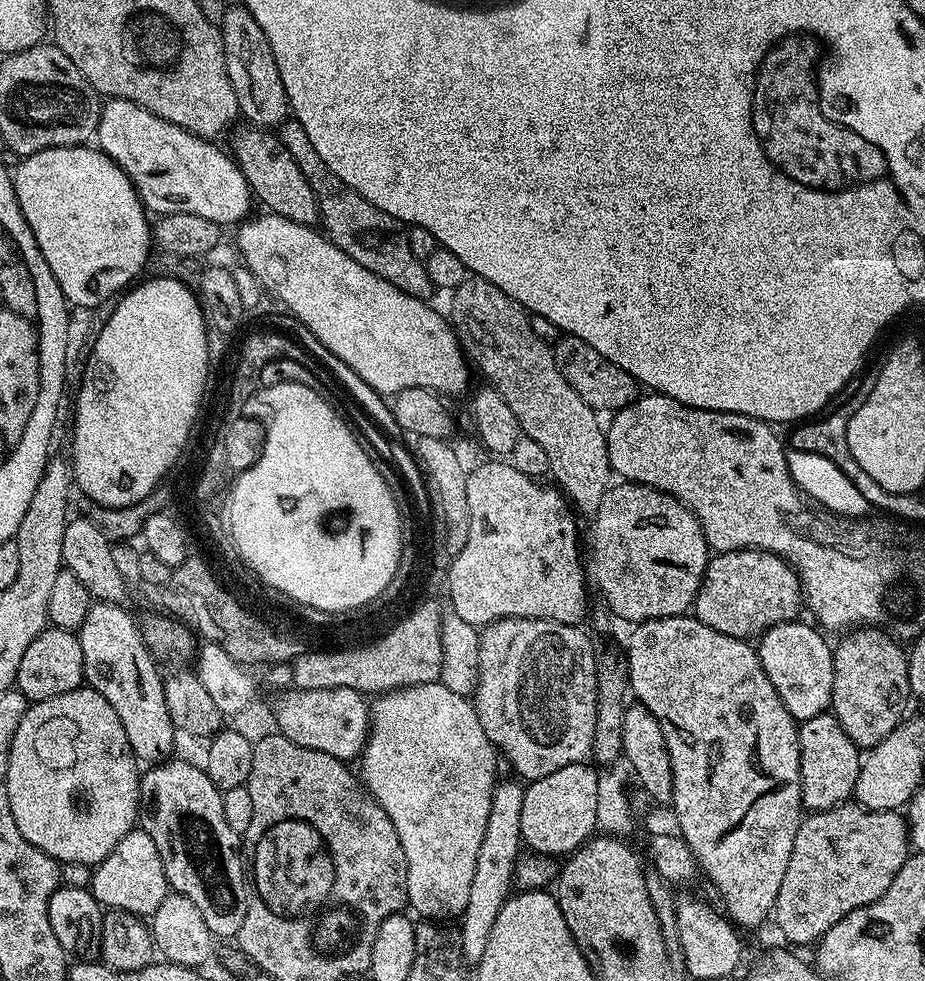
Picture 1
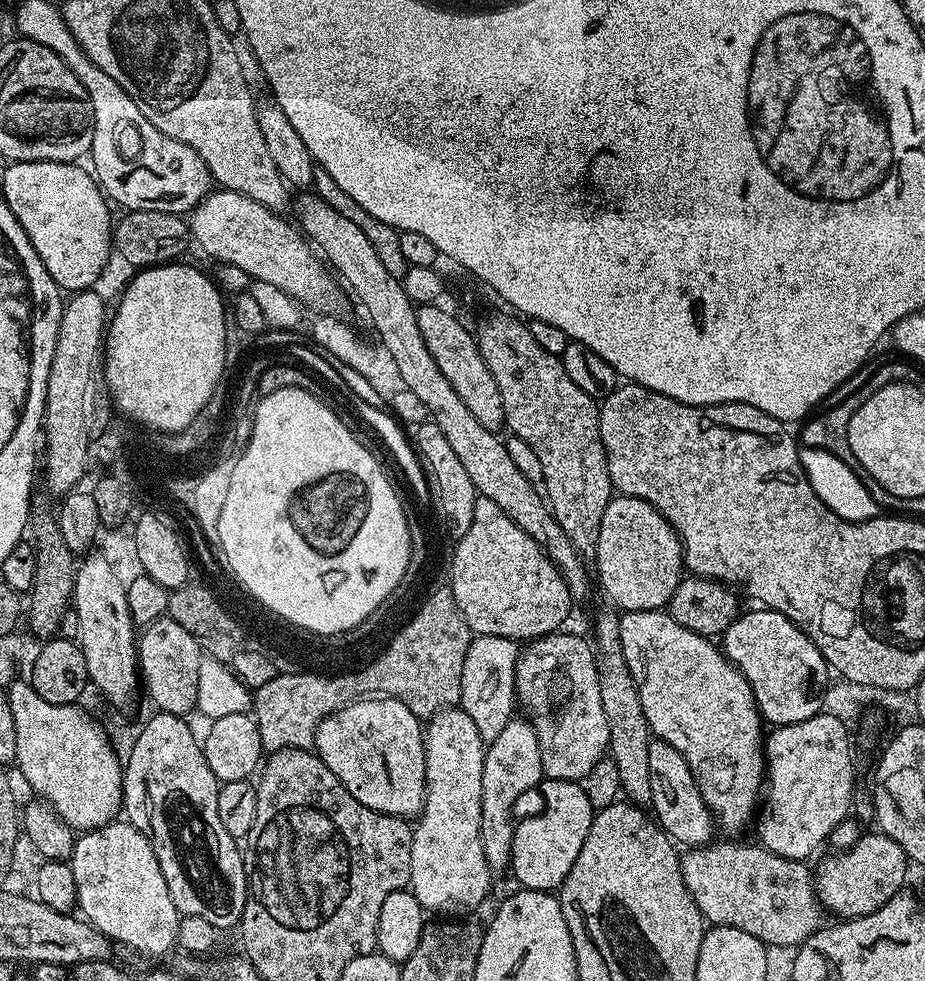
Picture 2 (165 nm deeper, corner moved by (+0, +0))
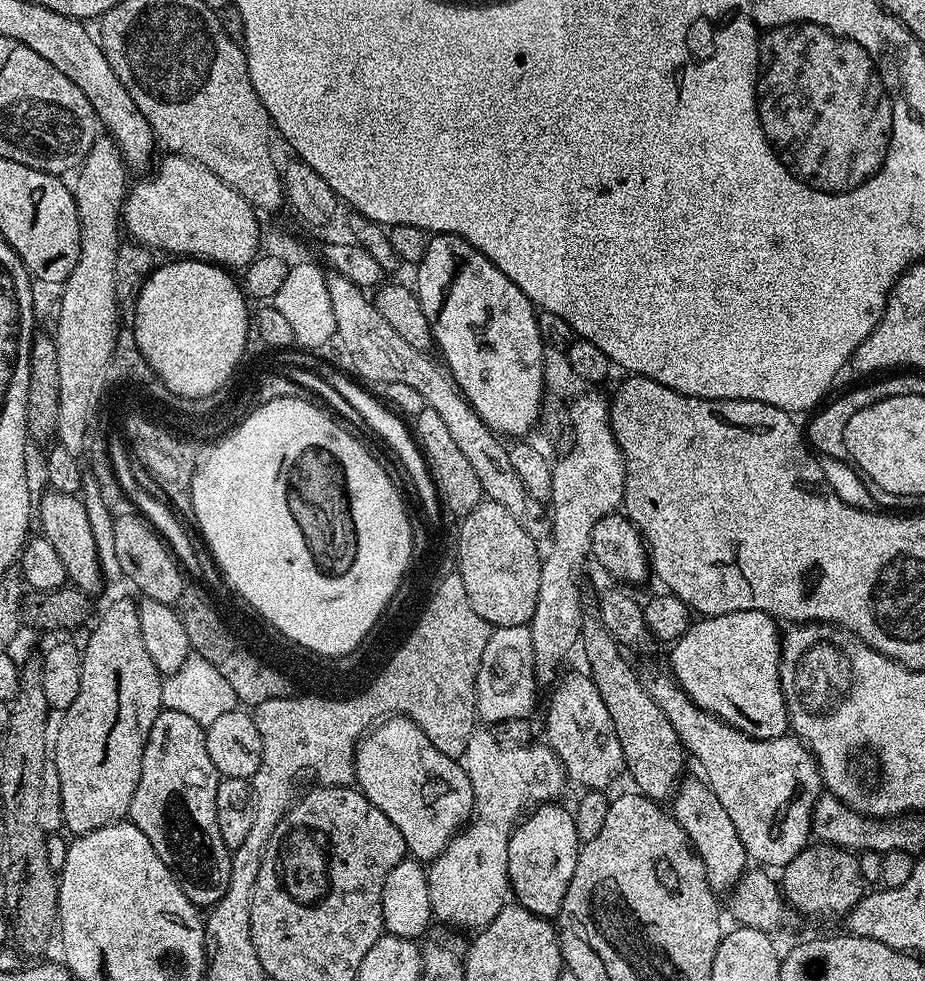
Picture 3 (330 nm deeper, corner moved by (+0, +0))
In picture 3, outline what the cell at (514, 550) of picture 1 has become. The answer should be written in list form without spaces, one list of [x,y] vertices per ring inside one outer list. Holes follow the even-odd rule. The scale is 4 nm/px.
[[[487,498],[481,499],[480,505],[467,512],[459,524],[460,541],[455,541],[454,547],[458,557],[458,571],[466,586],[466,598],[470,598],[470,606],[474,606],[474,610],[478,610],[478,614],[482,614],[482,618],[493,629],[529,625],[538,603],[542,552],[536,549],[539,548],[537,541],[532,540],[530,534],[522,530],[522,526],[518,526],[506,506],[498,506],[498,502]]]

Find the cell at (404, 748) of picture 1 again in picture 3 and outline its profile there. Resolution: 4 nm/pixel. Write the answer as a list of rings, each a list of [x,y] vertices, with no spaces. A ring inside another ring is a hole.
[[[472,822],[453,836],[448,848],[427,865],[430,906],[441,925],[457,930],[485,928],[510,896],[508,869],[504,867],[504,844],[496,830],[483,832]]]

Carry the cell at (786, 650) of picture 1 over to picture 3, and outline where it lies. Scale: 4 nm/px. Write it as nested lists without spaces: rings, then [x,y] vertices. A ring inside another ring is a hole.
[[[746,610],[697,619],[671,645],[672,668],[680,689],[697,704],[750,738],[778,738],[789,731],[780,681],[782,632],[765,612]]]

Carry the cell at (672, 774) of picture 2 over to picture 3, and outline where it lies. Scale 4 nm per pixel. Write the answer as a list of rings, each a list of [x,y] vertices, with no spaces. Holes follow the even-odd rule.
[[[700,778],[697,780],[681,779],[674,795],[671,797],[671,815],[686,830],[692,849],[702,858],[702,866],[706,866],[706,878],[717,894],[731,893],[732,888],[744,877],[750,861],[747,850],[742,846],[742,838],[738,838],[738,830],[734,830],[734,822],[726,815],[722,802],[710,790],[710,786]]]

